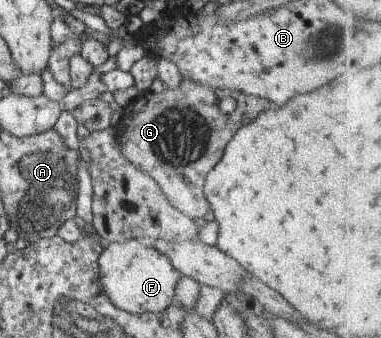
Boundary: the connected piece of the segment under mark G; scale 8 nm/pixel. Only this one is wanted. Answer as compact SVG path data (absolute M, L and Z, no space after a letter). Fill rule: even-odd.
M182 80L178 87L169 89L164 87L160 93L150 91L140 93L122 111L120 120L120 141L121 155L130 163L149 176L159 186L166 200L189 219L202 218L208 212L209 204L203 193L208 170L220 160L224 144L234 136L234 132L250 122L254 116L258 116L262 110L270 108L270 102L260 97L238 94L236 106L229 115L218 112L218 94L220 90L210 87L203 87L200 83L191 80Z

